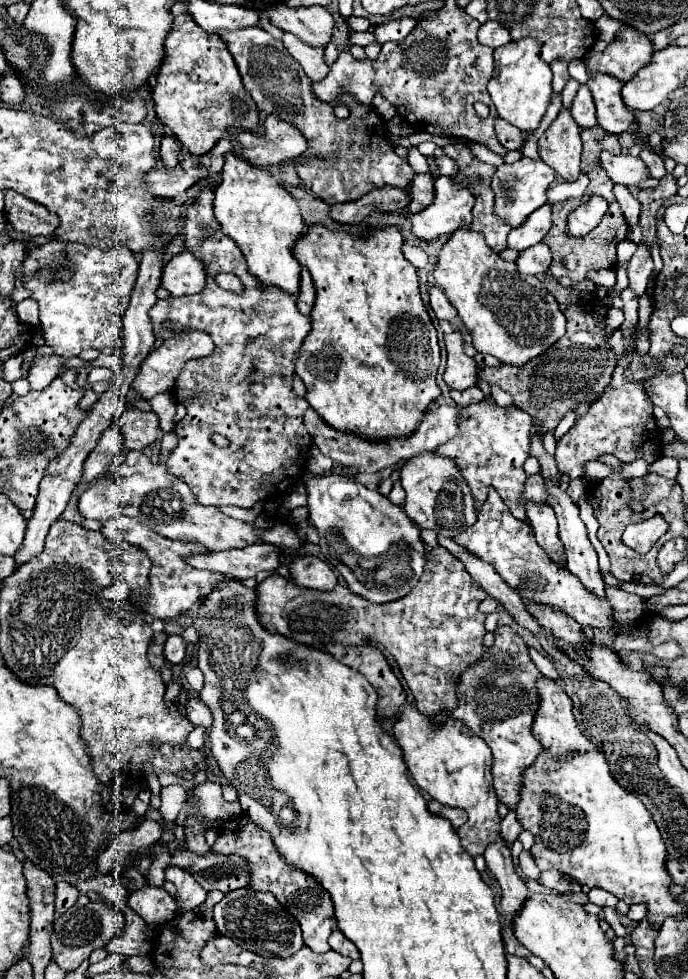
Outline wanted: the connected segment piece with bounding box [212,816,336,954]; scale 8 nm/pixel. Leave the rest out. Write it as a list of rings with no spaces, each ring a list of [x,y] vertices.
[[[236,816],[224,824],[222,834],[218,836],[212,850],[222,854],[238,854],[246,858],[250,864],[250,878],[252,878],[250,888],[260,892],[272,892],[278,898],[278,902],[300,922],[300,928],[304,932],[304,944],[308,948],[312,948],[316,954],[324,954],[330,950],[328,936],[336,926],[336,918],[328,892],[322,890],[322,886],[312,876],[306,876],[304,872],[290,868],[278,856],[278,850],[274,848],[274,842],[270,840],[268,832],[260,830],[246,816]]]

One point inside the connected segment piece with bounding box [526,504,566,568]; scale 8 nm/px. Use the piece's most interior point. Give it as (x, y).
(543, 520)

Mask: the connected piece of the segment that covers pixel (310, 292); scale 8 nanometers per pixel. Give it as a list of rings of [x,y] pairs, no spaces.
[[[302,268],[302,272],[300,272],[300,292],[298,292],[298,310],[304,316],[310,316],[312,306],[314,306],[314,298],[316,298],[316,292],[314,292],[310,272],[306,268]]]

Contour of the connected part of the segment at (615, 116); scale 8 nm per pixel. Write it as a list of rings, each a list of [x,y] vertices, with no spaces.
[[[592,72],[588,76],[586,86],[590,88],[596,104],[596,116],[598,124],[610,132],[610,134],[620,134],[628,128],[634,128],[634,116],[632,112],[624,106],[620,98],[622,82],[610,74],[600,74]]]

